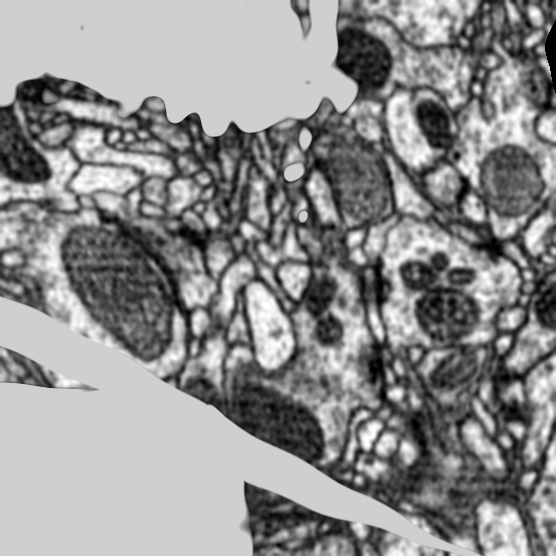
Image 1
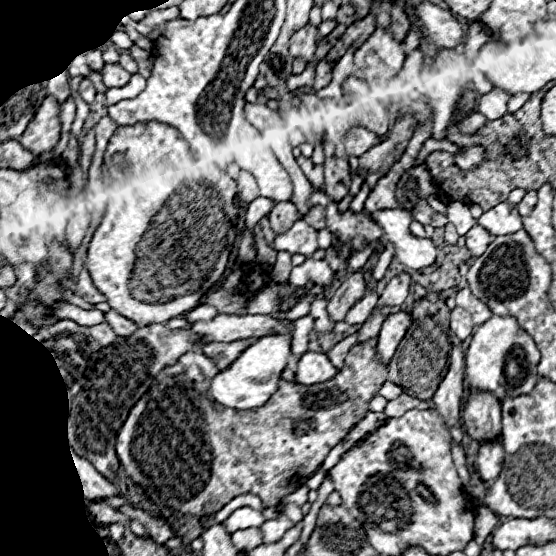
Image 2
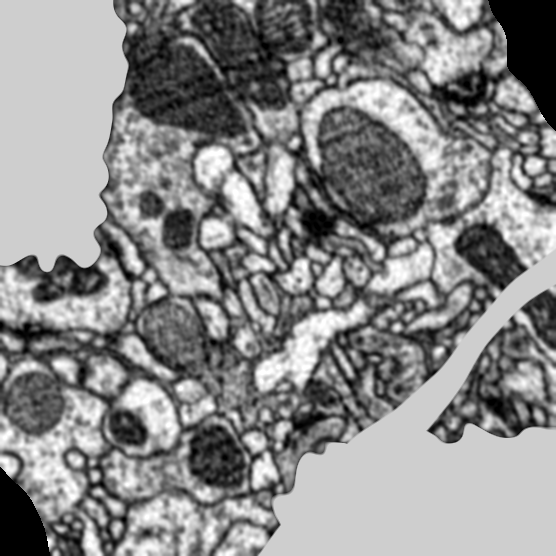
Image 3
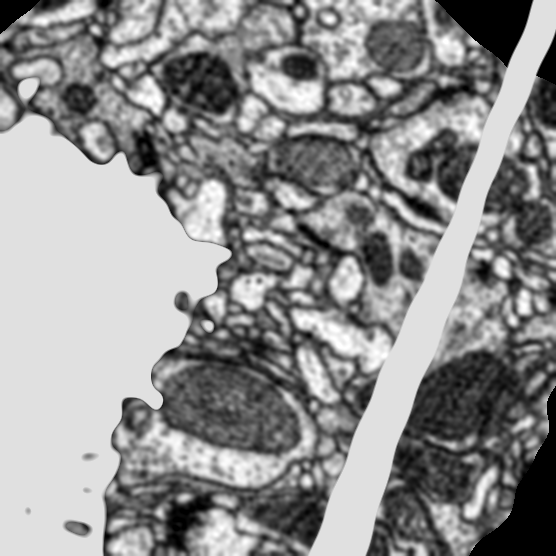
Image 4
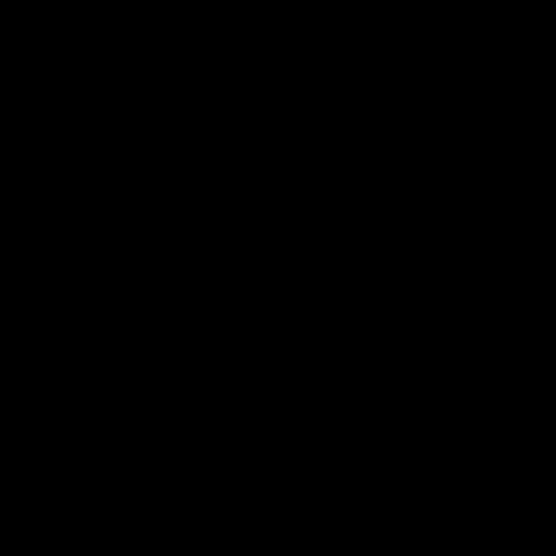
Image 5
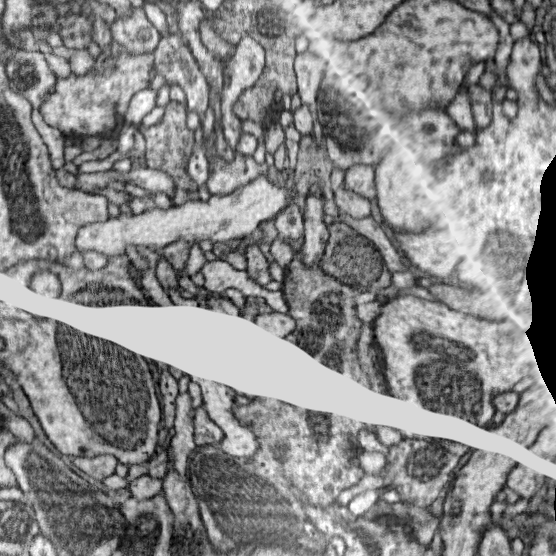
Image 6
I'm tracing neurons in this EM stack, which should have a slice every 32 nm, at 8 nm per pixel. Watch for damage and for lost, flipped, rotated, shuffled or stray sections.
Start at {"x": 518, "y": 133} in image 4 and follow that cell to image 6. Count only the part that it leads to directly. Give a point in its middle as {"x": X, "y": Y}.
{"x": 416, "y": 336}

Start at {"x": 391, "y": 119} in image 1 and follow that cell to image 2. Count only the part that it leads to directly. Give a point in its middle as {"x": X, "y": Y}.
{"x": 501, "y": 355}

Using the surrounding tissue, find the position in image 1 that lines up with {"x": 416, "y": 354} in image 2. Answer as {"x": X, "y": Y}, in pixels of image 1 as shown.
{"x": 353, "y": 185}

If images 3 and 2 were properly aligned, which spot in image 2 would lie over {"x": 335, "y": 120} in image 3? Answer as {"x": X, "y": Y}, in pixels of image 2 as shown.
{"x": 143, "y": 294}

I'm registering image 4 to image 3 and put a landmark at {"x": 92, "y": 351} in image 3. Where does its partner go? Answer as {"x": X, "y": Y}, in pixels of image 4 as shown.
{"x": 377, "y": 112}

